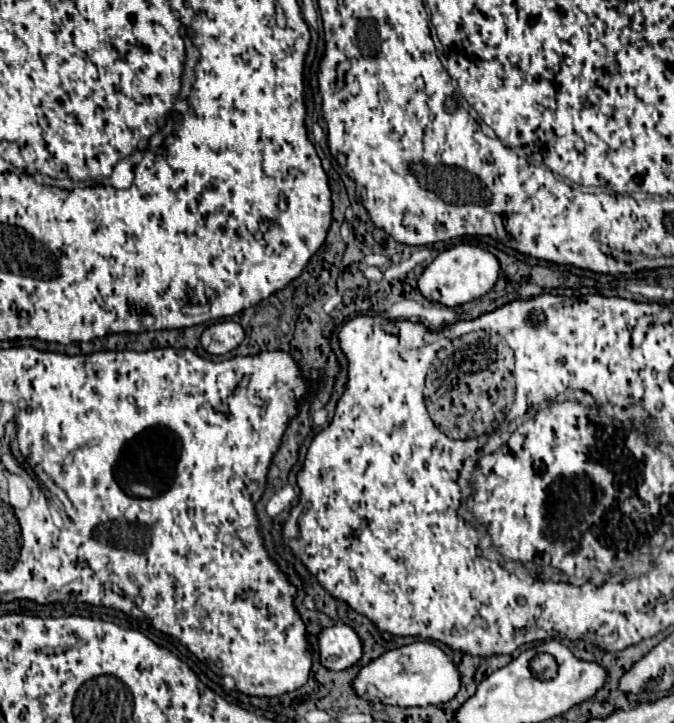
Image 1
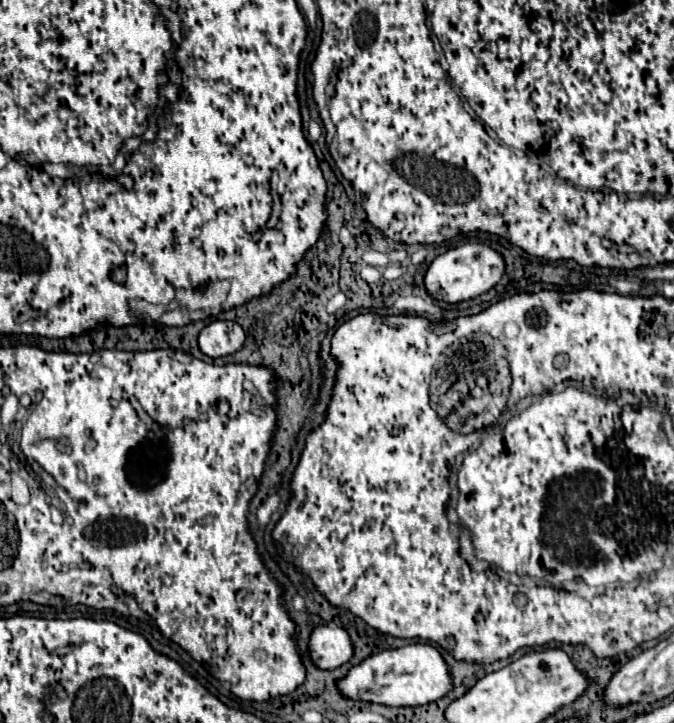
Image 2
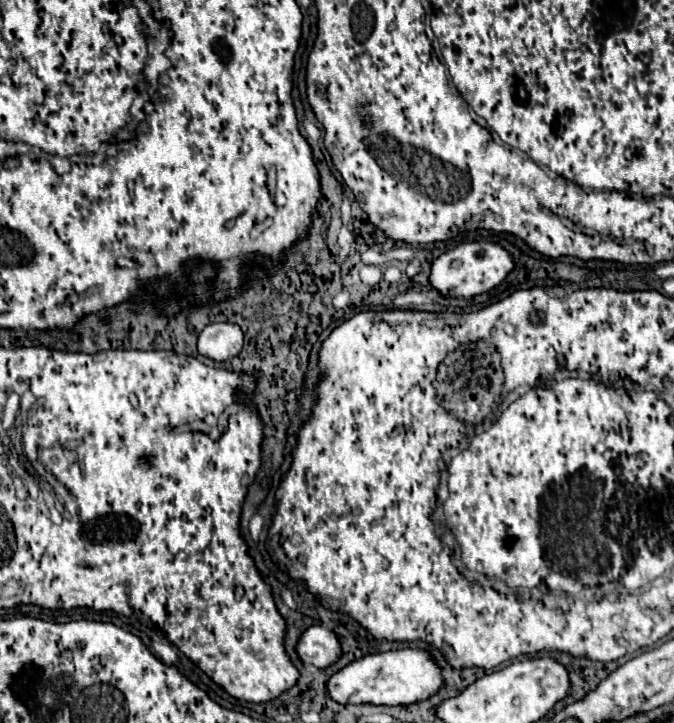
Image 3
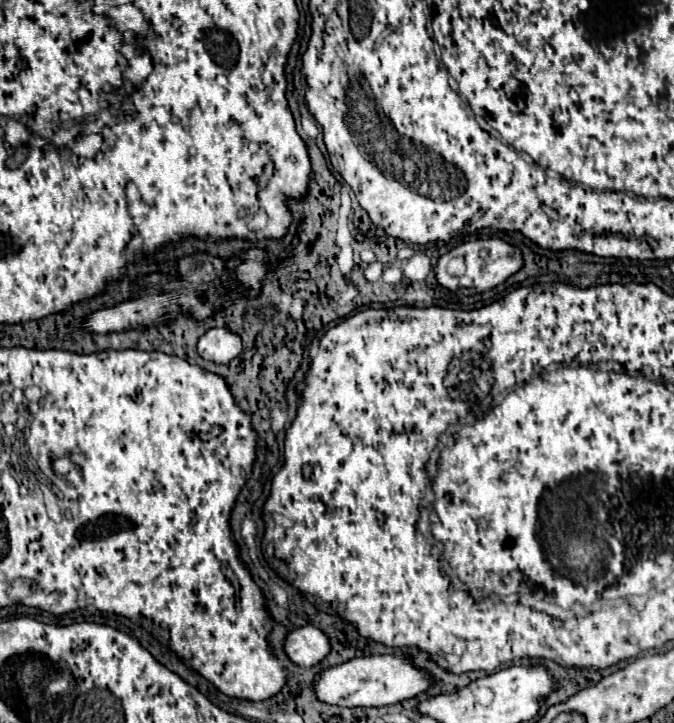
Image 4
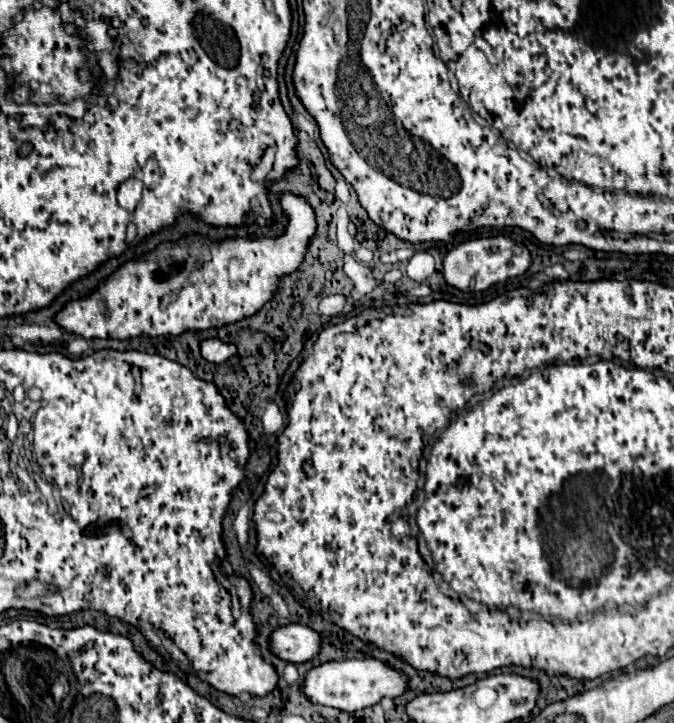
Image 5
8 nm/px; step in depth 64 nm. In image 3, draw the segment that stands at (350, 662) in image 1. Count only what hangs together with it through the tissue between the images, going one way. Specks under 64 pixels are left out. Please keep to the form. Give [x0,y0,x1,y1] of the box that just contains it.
[298,626,342,668]

